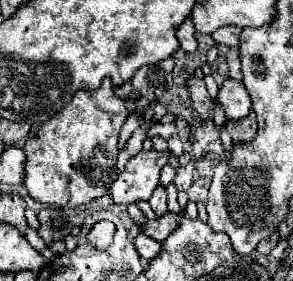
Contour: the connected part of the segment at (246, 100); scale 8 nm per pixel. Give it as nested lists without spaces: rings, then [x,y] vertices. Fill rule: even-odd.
[[[227,79],[223,83],[217,99],[223,105],[227,119],[241,119],[241,117],[249,115],[249,111],[253,107],[245,85],[241,81],[235,81],[235,79]]]

